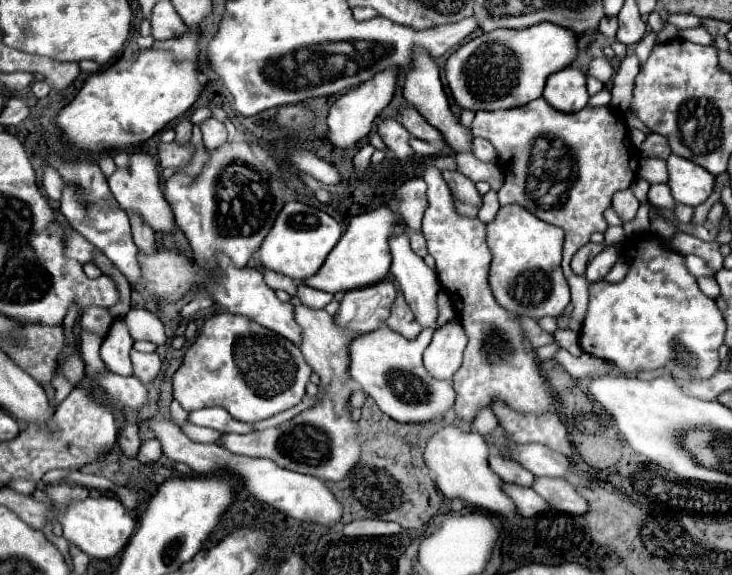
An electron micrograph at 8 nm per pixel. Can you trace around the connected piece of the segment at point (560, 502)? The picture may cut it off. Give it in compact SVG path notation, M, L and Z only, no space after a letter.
M536 478L532 486L554 510L570 514L570 516L584 516L588 514L588 500L576 492L576 488L562 480L562 478Z

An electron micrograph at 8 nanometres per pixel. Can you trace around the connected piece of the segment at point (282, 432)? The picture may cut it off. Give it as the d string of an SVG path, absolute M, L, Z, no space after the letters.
M298 306L296 310L296 322L302 326L302 354L304 354L304 360L306 364L320 376L320 400L310 406L308 410L300 412L296 418L292 418L290 422L284 422L276 428L268 428L268 430L262 430L262 432L250 432L250 434L224 434L222 436L222 444L232 450L232 452L238 452L238 454L244 454L244 456L252 456L252 458L268 458L272 462L276 462L278 466L286 468L286 470L294 470L294 472L300 472L300 474L310 474L310 476L316 476L324 482L340 482L344 480L350 470L358 464L360 460L360 426L358 422L354 422L352 414L350 414L350 396L352 396L352 388L350 388L350 374L348 372L348 364L350 364L350 344L356 336L356 332L344 332L344 328L336 324L334 316L330 316L326 310L312 310L312 308L304 308L304 306Z

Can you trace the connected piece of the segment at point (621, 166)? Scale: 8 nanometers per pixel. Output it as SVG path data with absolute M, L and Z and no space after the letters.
M544 98L532 100L526 106L510 108L510 110L494 110L494 112L476 112L476 118L472 122L472 134L480 136L498 152L498 164L504 170L504 184L498 190L498 202L500 206L518 204L532 212L536 218L560 226L566 232L564 240L564 258L562 258L562 270L572 290L572 322L570 330L578 332L586 314L588 306L588 280L584 276L576 276L570 268L570 256L584 246L590 240L592 232L606 232L608 224L604 218L606 208L612 202L612 194L618 190L624 190L635 179L638 159L641 158L639 149L630 144L628 140L628 126L614 108L610 106L586 106L578 112L560 112L552 108Z

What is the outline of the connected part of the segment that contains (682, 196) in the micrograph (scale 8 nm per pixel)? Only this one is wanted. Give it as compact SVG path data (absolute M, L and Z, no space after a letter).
M676 154L668 158L668 174L668 186L672 190L674 200L692 208L702 204L710 196L716 180L706 168Z

